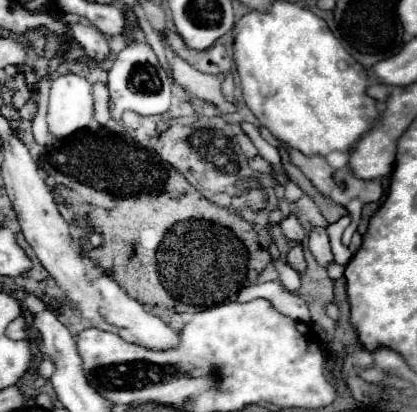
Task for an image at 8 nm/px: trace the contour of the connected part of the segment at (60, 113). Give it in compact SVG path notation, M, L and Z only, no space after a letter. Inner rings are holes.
M68 73L52 81L46 123L54 139L86 129L92 121L92 85L80 75Z

